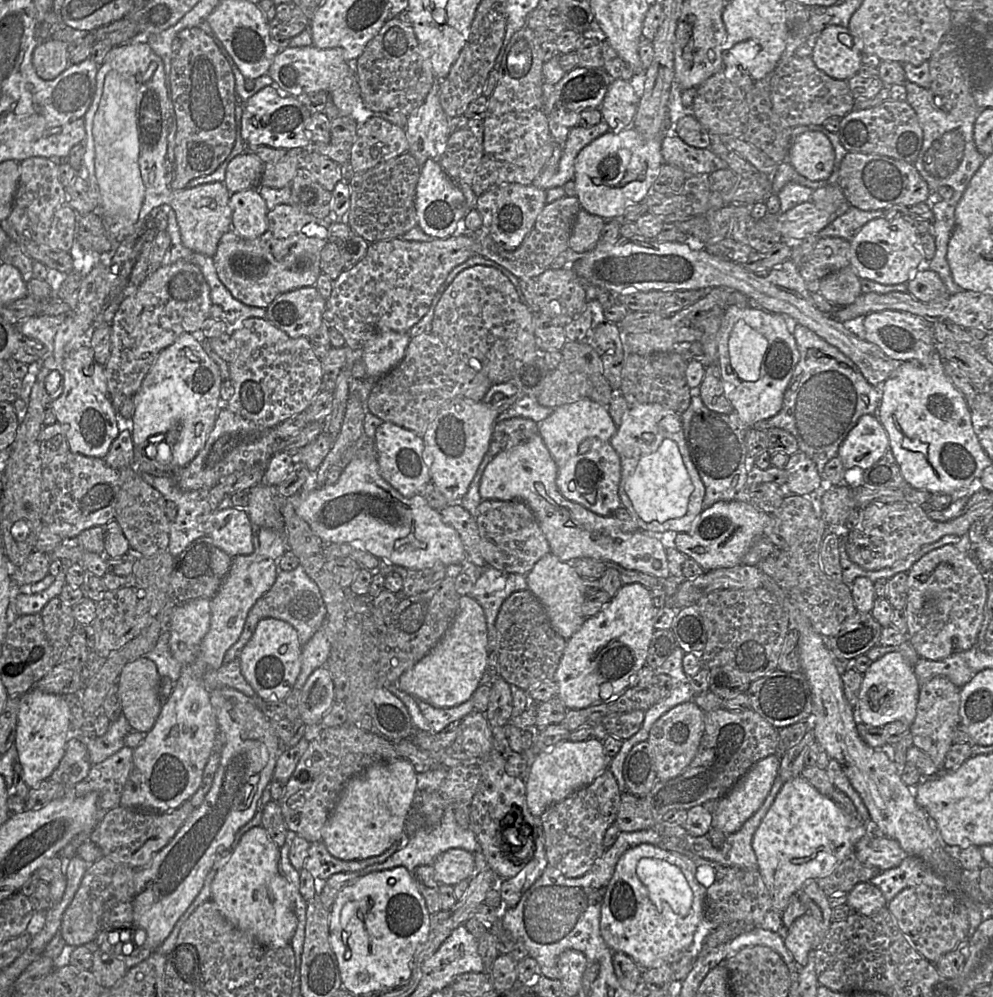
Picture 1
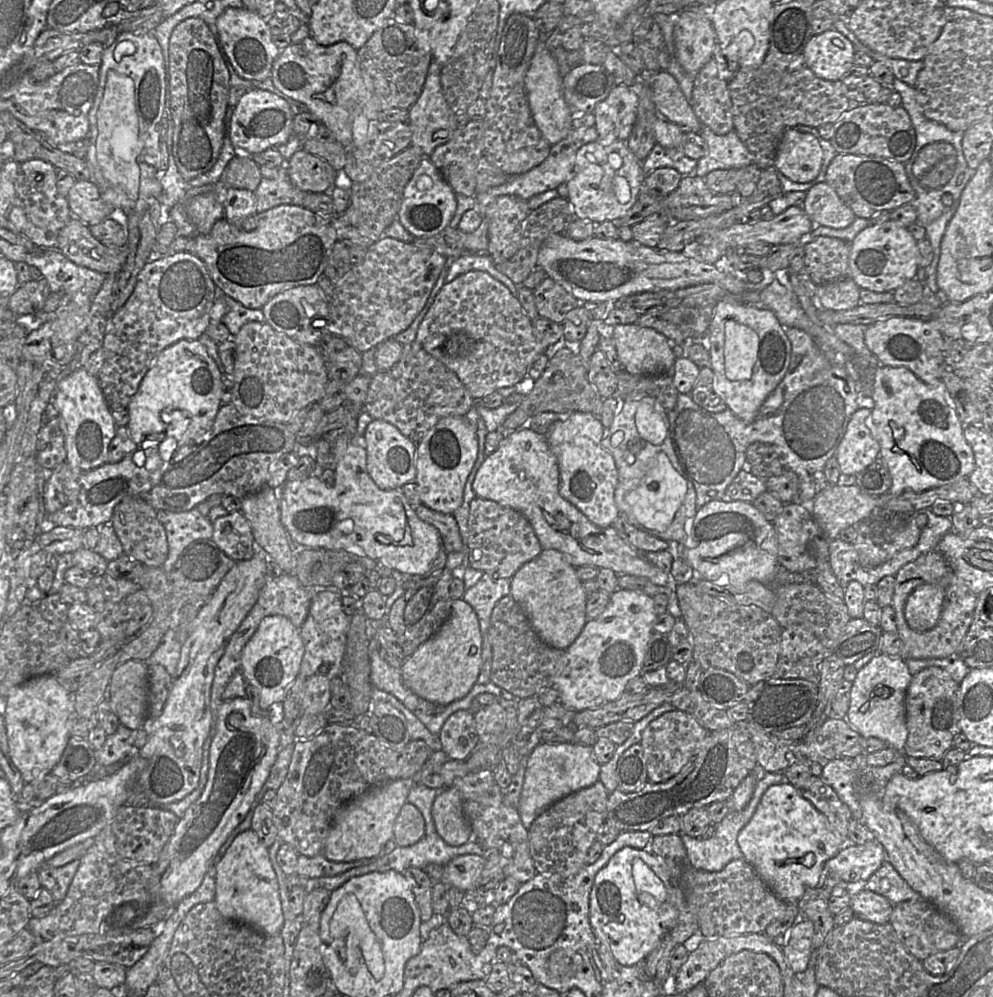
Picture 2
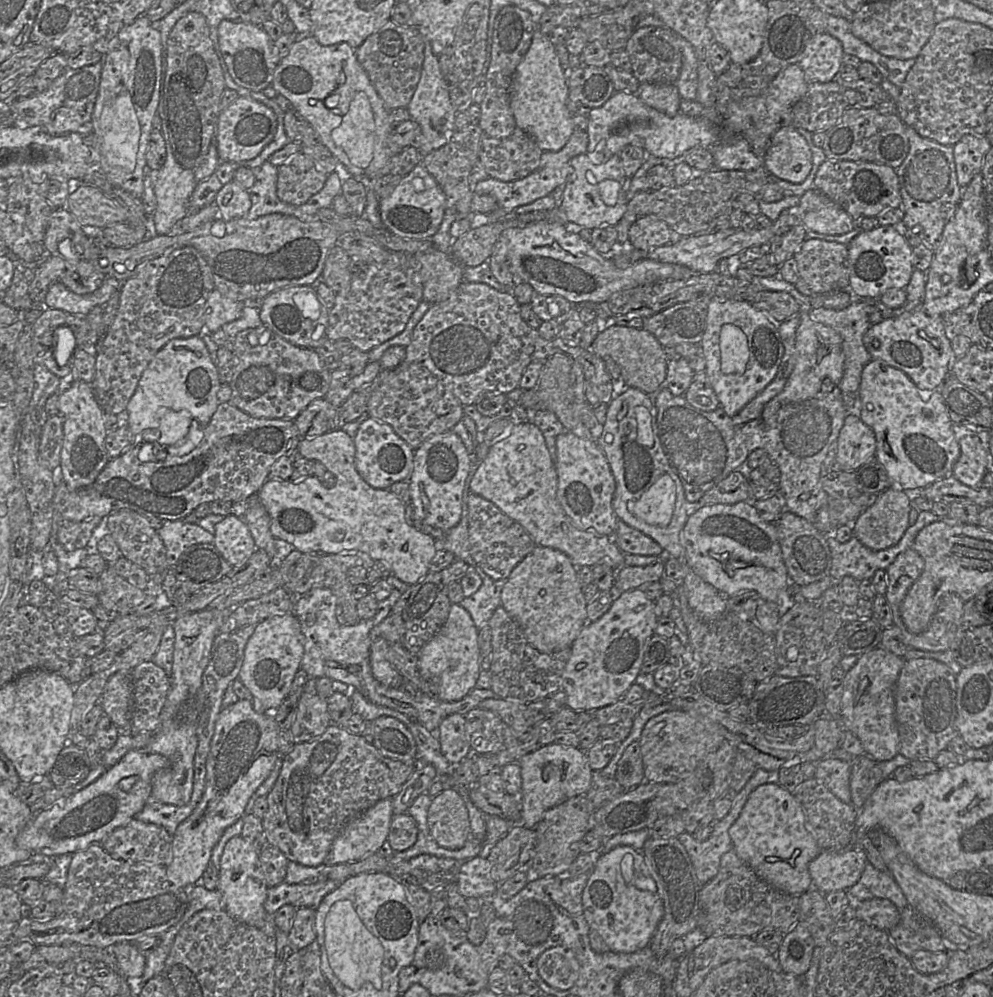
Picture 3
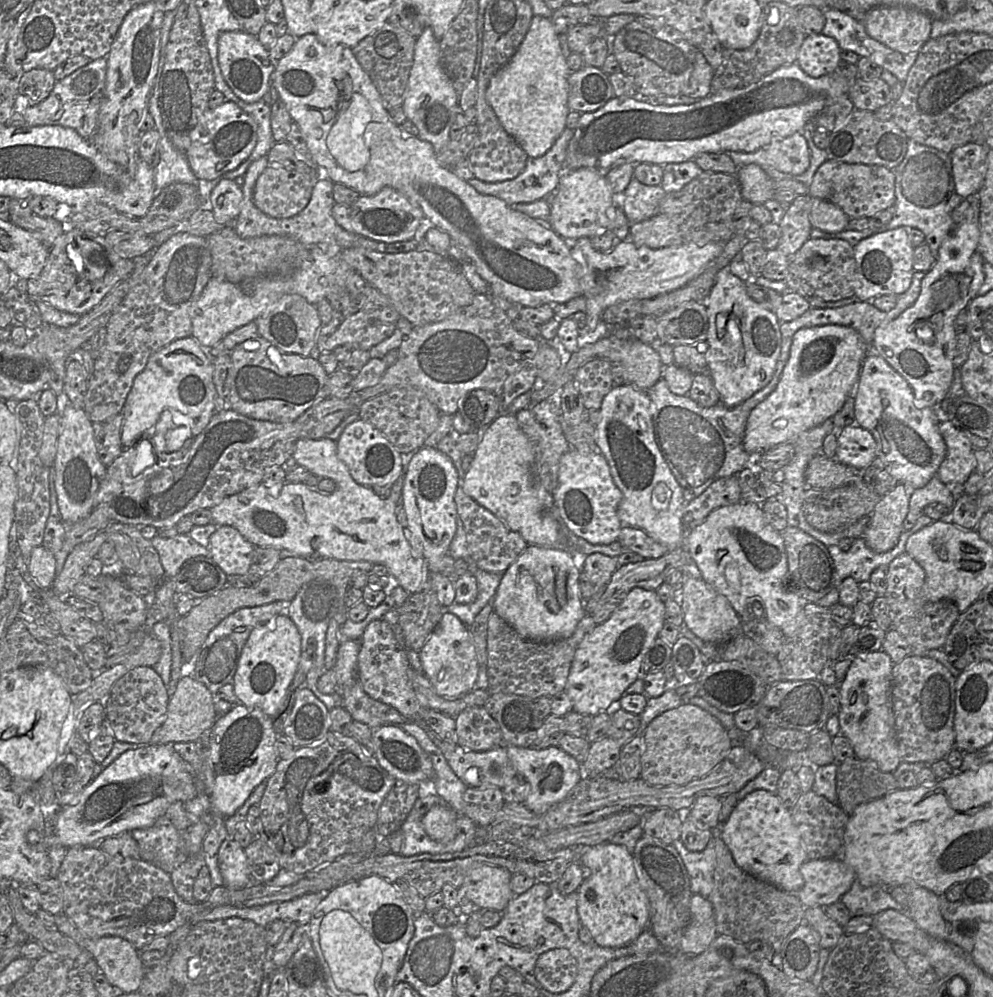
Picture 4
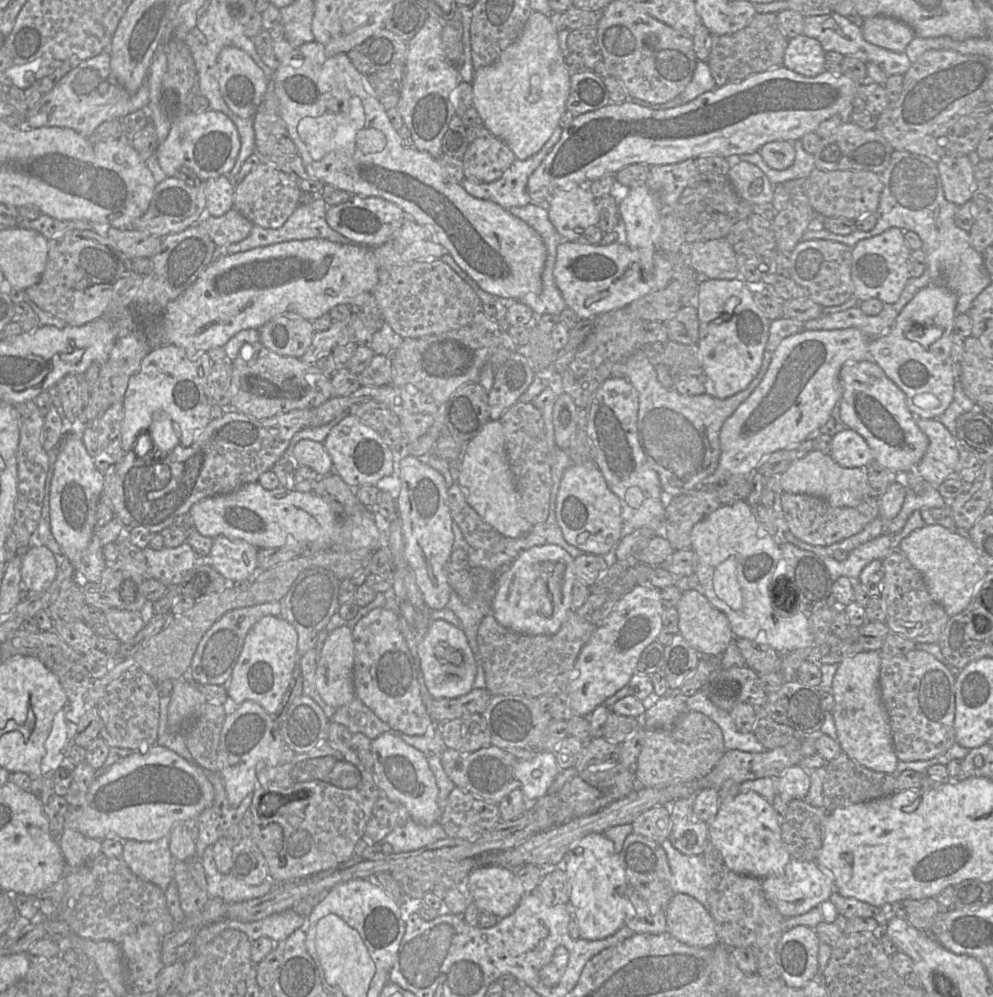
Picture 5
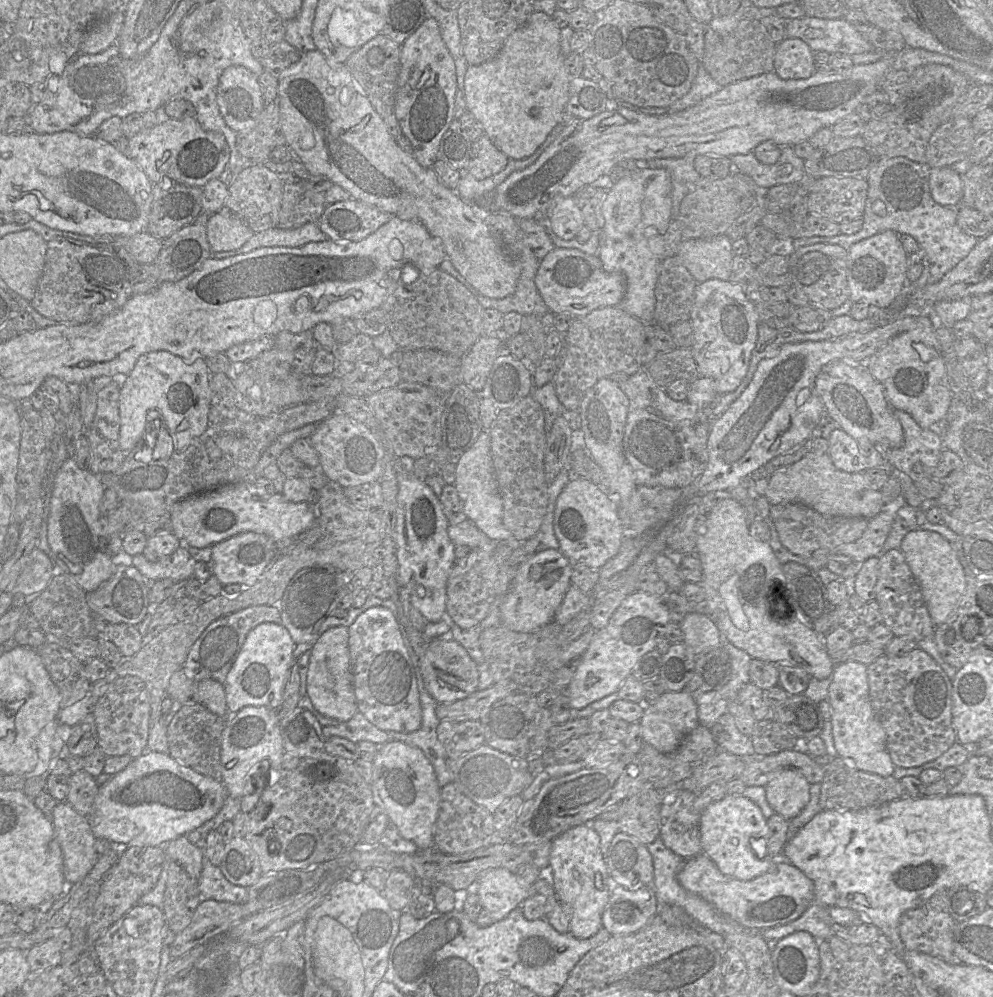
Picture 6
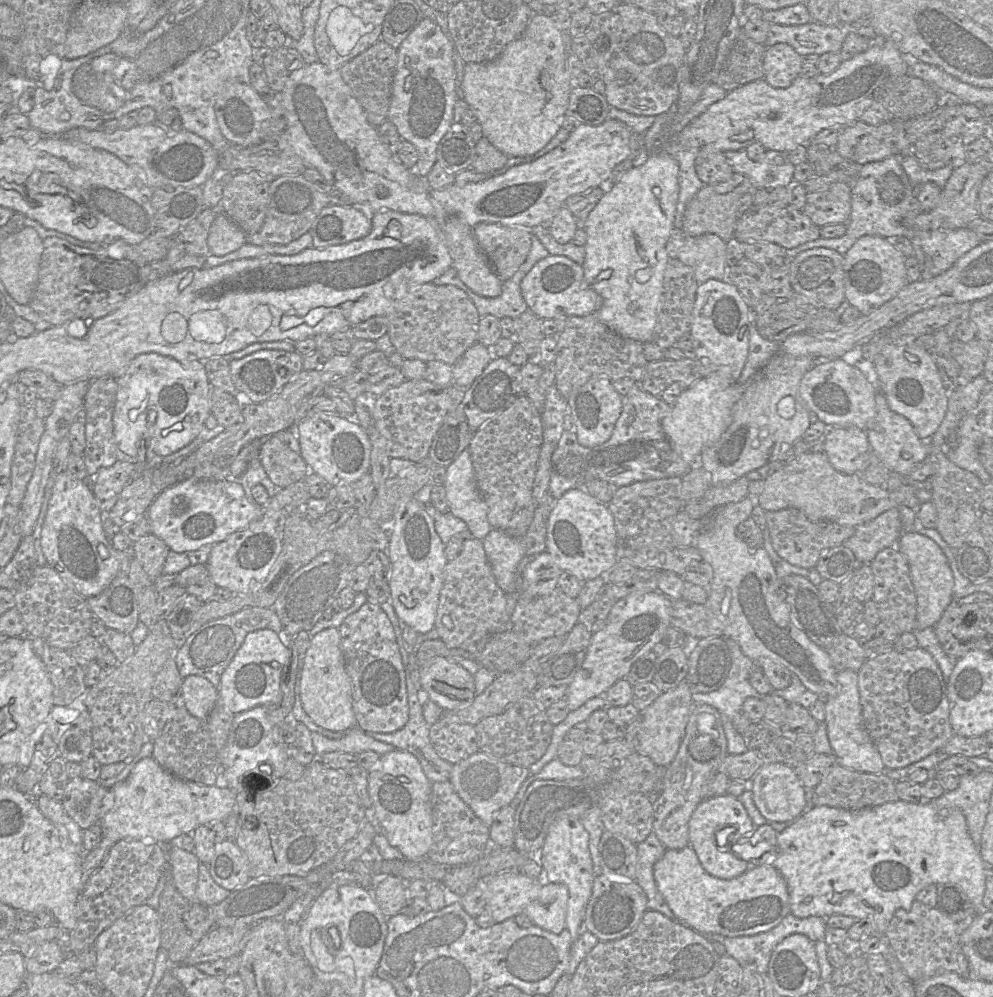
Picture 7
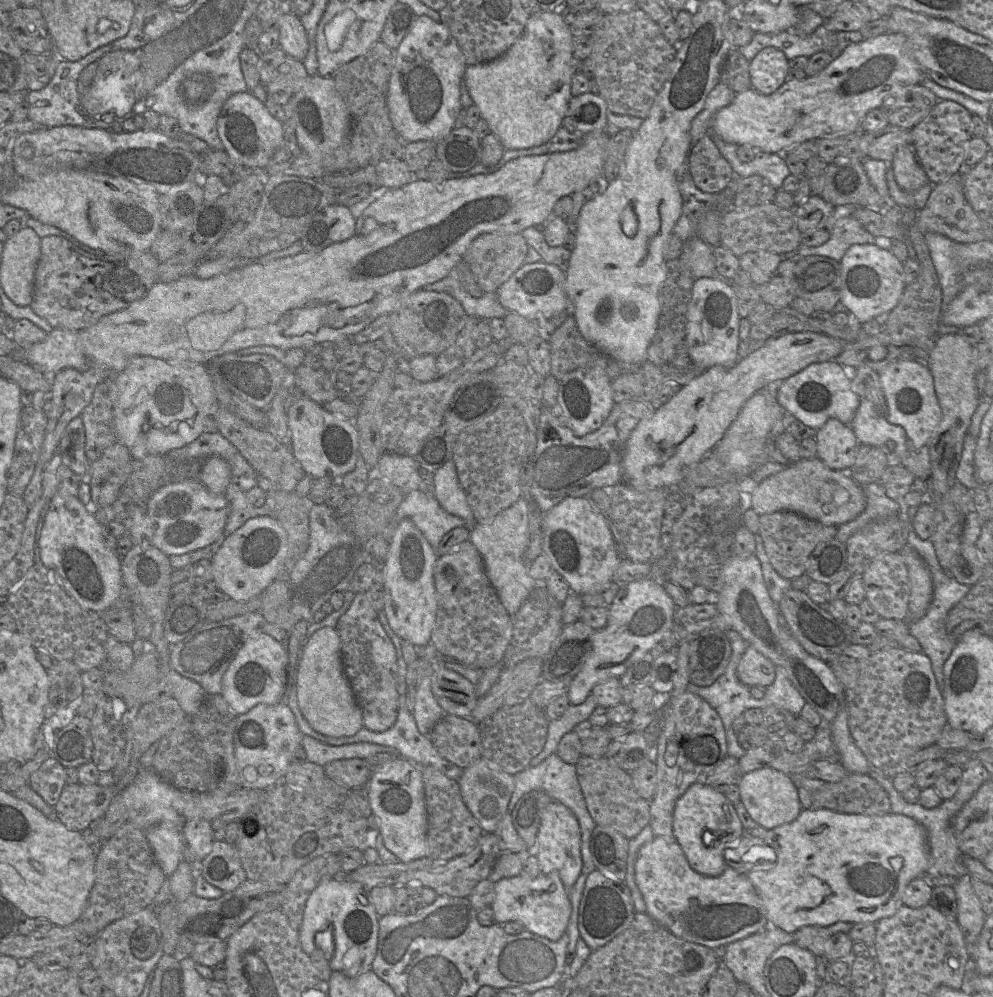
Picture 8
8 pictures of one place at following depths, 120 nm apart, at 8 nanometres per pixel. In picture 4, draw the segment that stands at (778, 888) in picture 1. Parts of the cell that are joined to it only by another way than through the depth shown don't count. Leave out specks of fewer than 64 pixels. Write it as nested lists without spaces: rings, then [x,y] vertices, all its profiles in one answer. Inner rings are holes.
[[[758,789],[739,800],[726,822],[720,825],[720,837],[745,872],[787,893],[797,893],[803,887],[800,866],[808,860],[807,854],[791,809],[783,805],[776,793]]]

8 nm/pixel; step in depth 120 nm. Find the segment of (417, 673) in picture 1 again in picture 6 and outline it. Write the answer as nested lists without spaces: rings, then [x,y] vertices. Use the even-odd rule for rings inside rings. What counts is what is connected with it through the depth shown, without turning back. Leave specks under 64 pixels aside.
[[[430,640],[420,658],[420,670],[425,688],[437,704],[464,699],[477,690],[477,664],[466,649],[455,640]]]

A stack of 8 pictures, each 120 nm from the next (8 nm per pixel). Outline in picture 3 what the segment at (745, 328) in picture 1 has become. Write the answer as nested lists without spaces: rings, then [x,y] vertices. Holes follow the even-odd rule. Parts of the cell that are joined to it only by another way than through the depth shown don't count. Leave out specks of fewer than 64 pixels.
[[[725,324],[720,332],[721,371],[724,374],[743,374],[749,361],[748,340],[741,328]]]

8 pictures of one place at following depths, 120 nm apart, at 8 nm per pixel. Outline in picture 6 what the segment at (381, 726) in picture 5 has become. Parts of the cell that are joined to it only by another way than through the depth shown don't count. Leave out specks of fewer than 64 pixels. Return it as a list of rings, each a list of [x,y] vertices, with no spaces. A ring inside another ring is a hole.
[[[359,711],[348,721],[330,726],[322,726],[321,734],[324,740],[329,737],[341,737],[353,743],[369,741],[378,746],[389,741],[388,732],[378,729]]]

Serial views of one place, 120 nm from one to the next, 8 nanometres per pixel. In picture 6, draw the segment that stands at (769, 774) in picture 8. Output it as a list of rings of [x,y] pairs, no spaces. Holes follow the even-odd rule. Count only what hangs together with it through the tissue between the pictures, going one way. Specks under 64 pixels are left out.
[[[782,769],[764,787],[767,802],[774,813],[791,820],[807,804],[809,786],[801,773],[793,769]]]

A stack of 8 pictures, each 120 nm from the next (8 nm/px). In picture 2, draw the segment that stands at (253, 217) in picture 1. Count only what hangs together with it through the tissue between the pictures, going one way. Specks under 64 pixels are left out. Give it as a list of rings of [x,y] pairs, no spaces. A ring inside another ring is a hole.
[[[227,188],[222,193],[224,219],[245,231],[257,226],[257,205],[254,192],[243,189]]]

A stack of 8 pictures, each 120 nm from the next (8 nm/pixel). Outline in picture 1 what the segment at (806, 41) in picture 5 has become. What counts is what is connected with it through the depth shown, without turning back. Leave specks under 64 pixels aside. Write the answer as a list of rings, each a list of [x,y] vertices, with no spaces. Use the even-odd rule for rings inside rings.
[[[830,24],[817,36],[811,58],[831,78],[847,81],[858,74],[862,54],[849,28]]]

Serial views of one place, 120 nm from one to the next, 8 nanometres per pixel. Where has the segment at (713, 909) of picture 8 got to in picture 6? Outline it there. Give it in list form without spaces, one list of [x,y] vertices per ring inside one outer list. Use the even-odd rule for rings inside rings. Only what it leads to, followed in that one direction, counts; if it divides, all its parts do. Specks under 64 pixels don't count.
[[[704,853],[685,859],[677,878],[688,892],[698,895],[733,921],[764,930],[796,920],[814,903],[814,884],[800,869],[779,858],[775,866],[751,880],[737,880],[720,872]]]

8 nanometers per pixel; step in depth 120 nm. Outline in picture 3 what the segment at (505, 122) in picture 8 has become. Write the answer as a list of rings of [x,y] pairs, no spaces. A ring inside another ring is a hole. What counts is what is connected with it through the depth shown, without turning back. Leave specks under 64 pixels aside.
[[[539,29],[518,65],[511,84],[510,107],[519,128],[525,131],[543,152],[555,152],[564,147],[574,132],[568,110],[567,74],[561,65],[555,45]]]

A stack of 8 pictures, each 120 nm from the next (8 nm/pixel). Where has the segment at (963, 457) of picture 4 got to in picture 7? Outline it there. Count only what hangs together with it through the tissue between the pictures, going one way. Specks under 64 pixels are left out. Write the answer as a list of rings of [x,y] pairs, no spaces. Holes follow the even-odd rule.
[[[878,390],[875,396],[876,416],[866,430],[871,450],[876,453],[891,472],[907,476],[911,469],[928,456],[926,442],[922,440],[912,423],[904,416],[892,411],[885,395]]]

